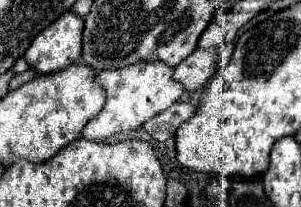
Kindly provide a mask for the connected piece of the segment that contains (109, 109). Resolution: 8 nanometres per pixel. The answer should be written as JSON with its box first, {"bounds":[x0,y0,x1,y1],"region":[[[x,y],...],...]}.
{"bounds":[83,61,183,139],"region":[[[143,61],[137,65],[127,65],[113,71],[101,71],[97,75],[97,81],[107,91],[107,103],[95,115],[83,129],[85,139],[107,139],[111,135],[117,135],[119,131],[137,129],[157,113],[165,111],[169,105],[179,101],[183,95],[183,83],[173,79],[173,67],[169,67],[163,61]]]}

